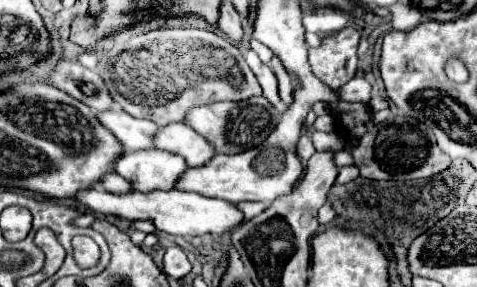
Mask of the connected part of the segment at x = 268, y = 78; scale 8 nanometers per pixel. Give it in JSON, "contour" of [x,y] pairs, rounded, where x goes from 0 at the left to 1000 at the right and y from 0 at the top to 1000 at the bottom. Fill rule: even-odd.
{"contour":[[[516,178],[512,199],[516,199],[516,220],[524,226],[524,240],[532,247],[541,289],[549,296],[553,338],[558,338],[566,359],[579,366],[579,359],[587,352],[587,338],[583,338],[583,282],[579,282],[579,268],[574,268],[570,240],[566,240],[562,226],[553,226],[532,178]]]}

